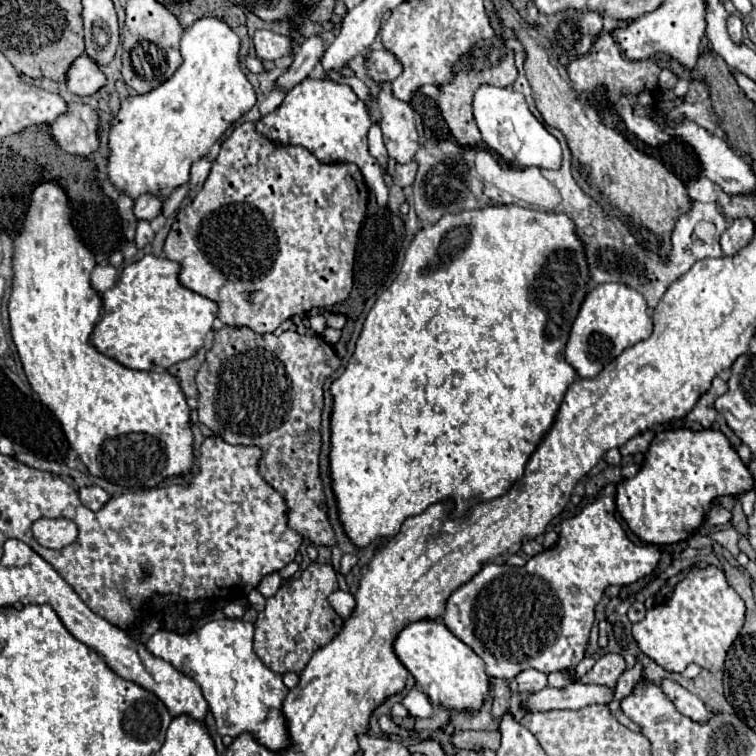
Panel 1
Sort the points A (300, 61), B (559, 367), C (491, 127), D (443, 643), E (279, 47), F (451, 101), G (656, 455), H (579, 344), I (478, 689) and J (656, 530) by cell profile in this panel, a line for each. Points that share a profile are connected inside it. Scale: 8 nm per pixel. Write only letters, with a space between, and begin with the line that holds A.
A
B
C
D I
E
F
G J
H

